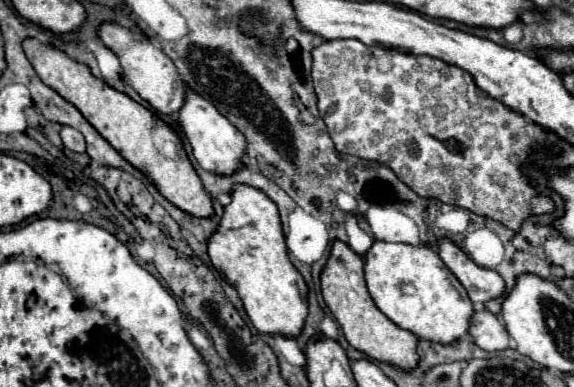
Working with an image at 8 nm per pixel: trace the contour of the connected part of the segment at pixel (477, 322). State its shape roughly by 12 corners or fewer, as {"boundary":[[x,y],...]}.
{"boundary":[[490,311],[470,323],[472,341],[484,351],[504,351],[510,337]]}

